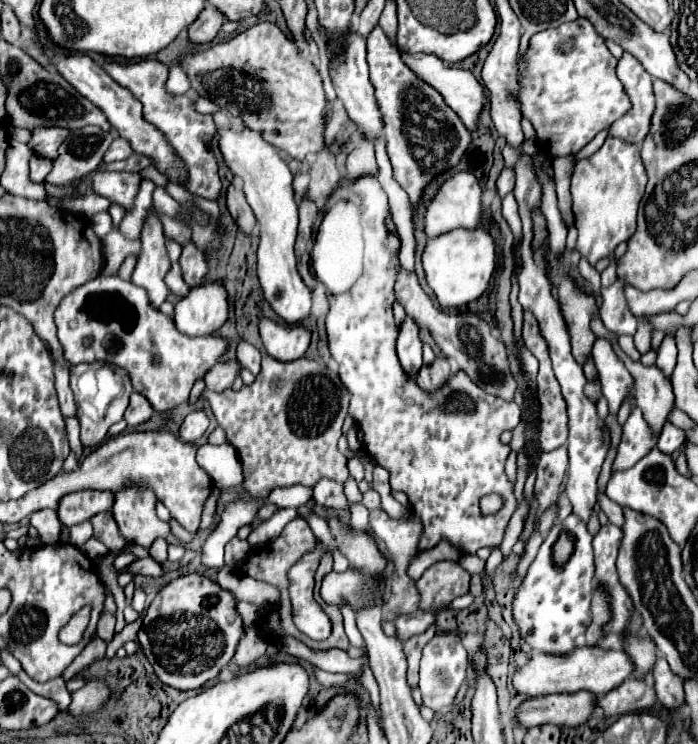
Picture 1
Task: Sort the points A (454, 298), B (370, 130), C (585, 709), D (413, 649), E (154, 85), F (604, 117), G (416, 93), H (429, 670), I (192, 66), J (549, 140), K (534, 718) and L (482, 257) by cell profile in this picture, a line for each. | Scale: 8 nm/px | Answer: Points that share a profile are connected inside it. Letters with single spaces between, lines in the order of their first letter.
A L
B
C K
D
E
F J
G
H
I

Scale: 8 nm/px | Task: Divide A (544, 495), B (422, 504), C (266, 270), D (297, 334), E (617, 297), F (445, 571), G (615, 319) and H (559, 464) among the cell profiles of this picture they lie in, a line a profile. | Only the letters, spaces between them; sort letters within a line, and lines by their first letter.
A H
B
C
D
E G
F

